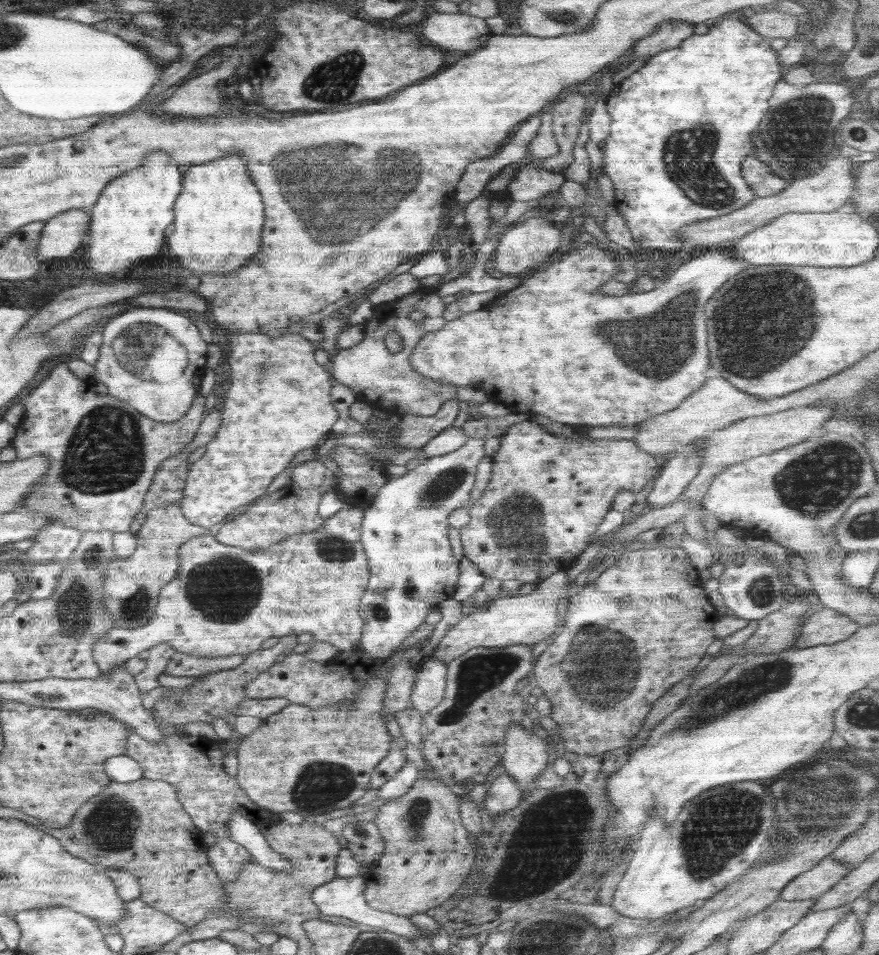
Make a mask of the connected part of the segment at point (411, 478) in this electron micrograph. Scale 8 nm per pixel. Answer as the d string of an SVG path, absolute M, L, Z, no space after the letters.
M470 438L451 453L411 464L408 473L399 478L390 478L364 509L360 542L368 557L369 581L359 604L359 613L364 619L359 650L372 658L390 658L403 640L426 622L425 616L454 594L460 567L459 560L454 558L448 538L448 517L457 508L467 507L476 482L476 466L487 455L486 442L487 438Z

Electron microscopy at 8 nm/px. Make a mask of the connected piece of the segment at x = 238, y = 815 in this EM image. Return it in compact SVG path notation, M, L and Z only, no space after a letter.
M235 810L228 822L228 835L237 845L246 849L257 863L277 873L291 873L293 864L281 854L274 852L265 841L260 828L245 817L244 812Z

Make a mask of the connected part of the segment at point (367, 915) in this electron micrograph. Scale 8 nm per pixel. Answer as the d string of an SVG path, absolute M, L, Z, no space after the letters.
M356 874L351 877L336 877L330 882L321 884L313 890L311 899L318 907L320 914L324 917L341 916L348 920L348 923L353 925L360 923L372 928L380 928L382 931L390 931L394 934L399 934L401 937L421 938L421 935L430 935L424 932L421 928L414 926L408 917L392 914L389 912L379 911L367 905L365 896L365 877Z

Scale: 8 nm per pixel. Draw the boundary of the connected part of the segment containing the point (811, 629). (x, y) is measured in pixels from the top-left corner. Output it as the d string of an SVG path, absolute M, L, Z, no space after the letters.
M826 607L806 620L795 648L836 644L850 638L859 627L846 613Z

